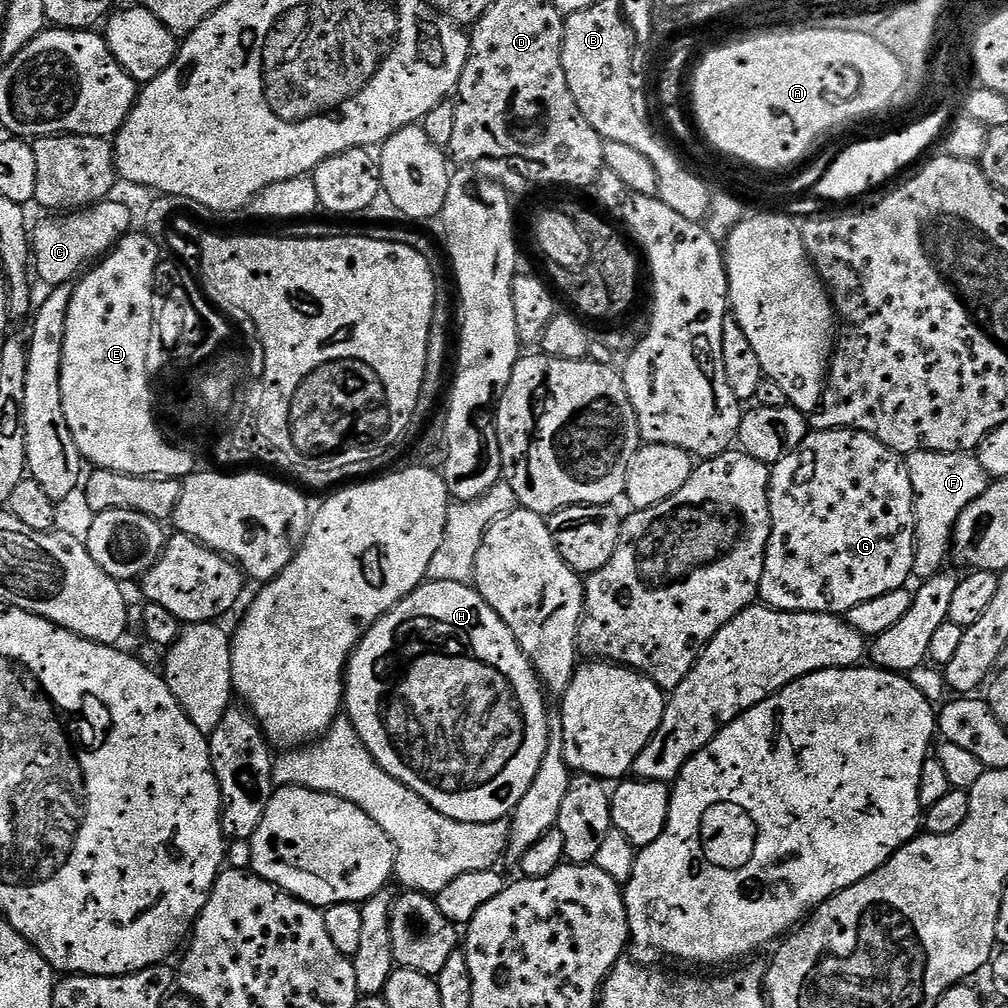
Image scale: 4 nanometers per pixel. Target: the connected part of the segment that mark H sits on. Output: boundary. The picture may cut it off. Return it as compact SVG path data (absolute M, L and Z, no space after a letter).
M428 580L415 588L362 637L356 651L348 659L344 674L344 708L347 719L360 736L360 741L368 749L368 753L378 762L378 766L398 782L410 786L414 794L430 802L430 806L446 814L446 818L454 818L467 824L485 824L511 817L518 802L522 802L522 794L530 790L530 782L534 782L548 749L550 719L548 720L548 712L544 709L543 695L545 696L545 693L542 691L540 677L529 662L527 654L518 646L506 622L502 622L500 615L480 597L475 587L458 582Z

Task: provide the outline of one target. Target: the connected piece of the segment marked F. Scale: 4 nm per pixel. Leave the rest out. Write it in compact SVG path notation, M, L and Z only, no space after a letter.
M911 452L906 463L916 495L916 557L912 574L923 582L939 576L947 565L944 563L950 560L956 523L966 506L987 490L990 477L976 455L966 452Z

